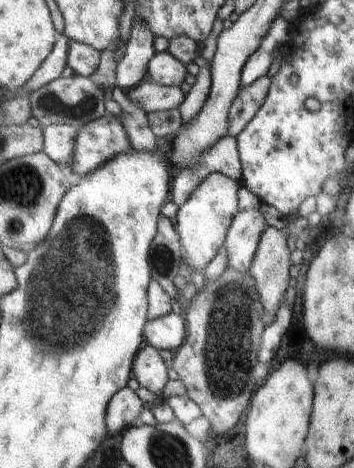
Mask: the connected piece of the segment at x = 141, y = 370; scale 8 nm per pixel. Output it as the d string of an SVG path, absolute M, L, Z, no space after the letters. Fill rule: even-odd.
M145 346L139 350L134 361L134 376L139 387L146 389L151 395L158 397L167 386L167 368L153 346Z

